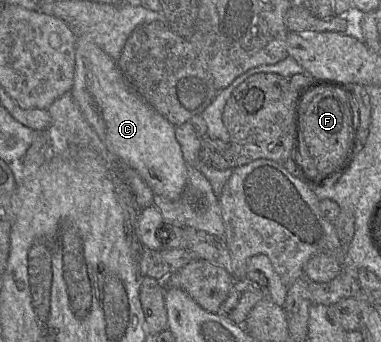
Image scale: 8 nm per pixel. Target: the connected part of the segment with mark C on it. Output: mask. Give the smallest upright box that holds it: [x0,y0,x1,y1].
[70,36,188,201]

